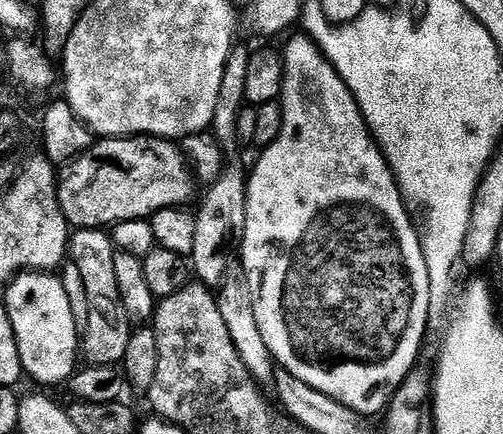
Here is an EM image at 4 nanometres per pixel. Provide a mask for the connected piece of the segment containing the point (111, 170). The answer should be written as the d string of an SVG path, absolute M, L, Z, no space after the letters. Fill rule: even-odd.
M152 136L102 137L68 163L57 184L57 202L70 227L82 230L109 228L118 222L152 219L155 212L184 207L193 198L195 175L180 145Z

